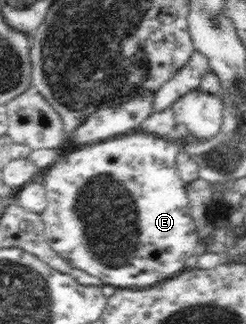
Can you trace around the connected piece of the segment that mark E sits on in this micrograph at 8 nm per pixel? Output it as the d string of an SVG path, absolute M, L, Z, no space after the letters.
M139 130L106 141L100 141L100 143L84 145L80 149L64 155L56 163L52 163L37 178L42 183L48 199L45 209L40 215L43 219L45 238L49 246L63 260L71 263L73 268L82 269L82 271L86 271L86 273L101 279L105 285L114 285L114 287L120 289L144 289L144 287L152 287L152 285L164 281L164 279L174 277L188 269L186 259L188 259L193 251L196 251L199 233L195 228L193 215L189 211L186 183L179 177L178 166L176 166L176 153L178 153L178 149L178 140L175 138L162 137Z

